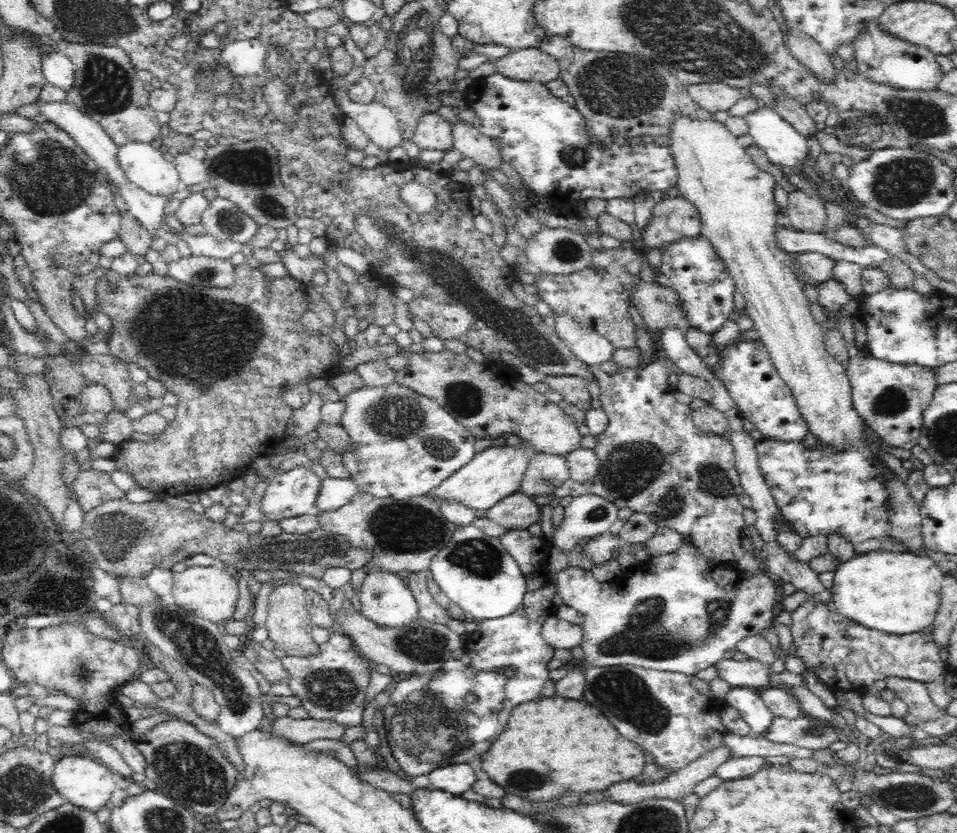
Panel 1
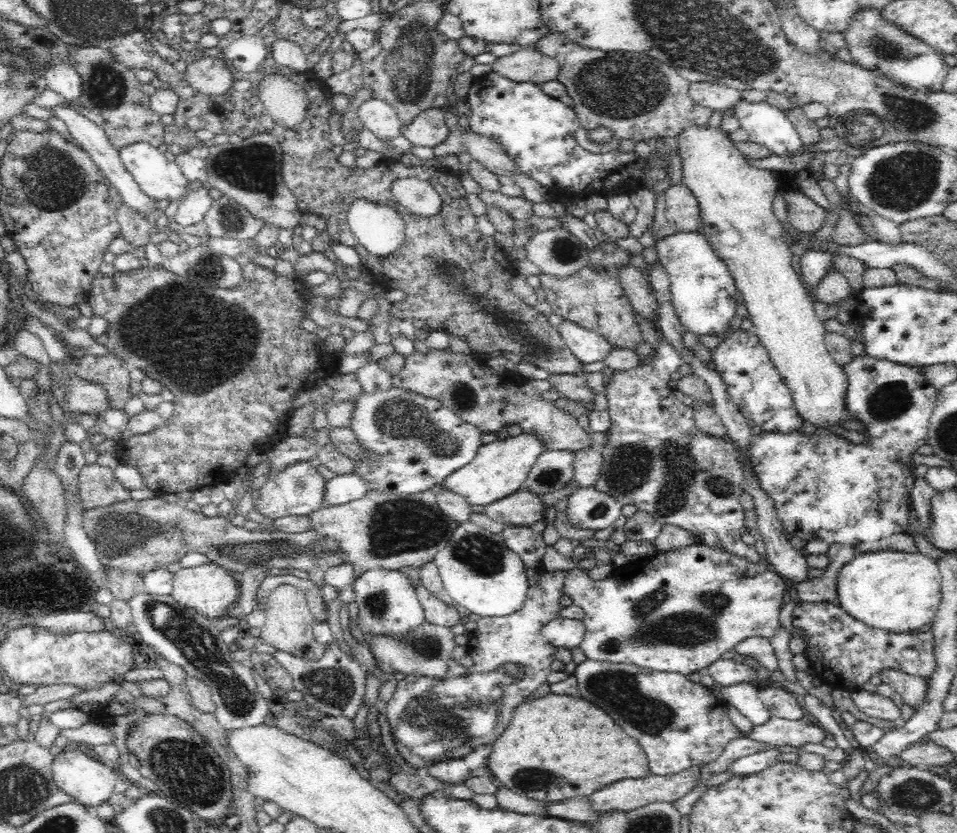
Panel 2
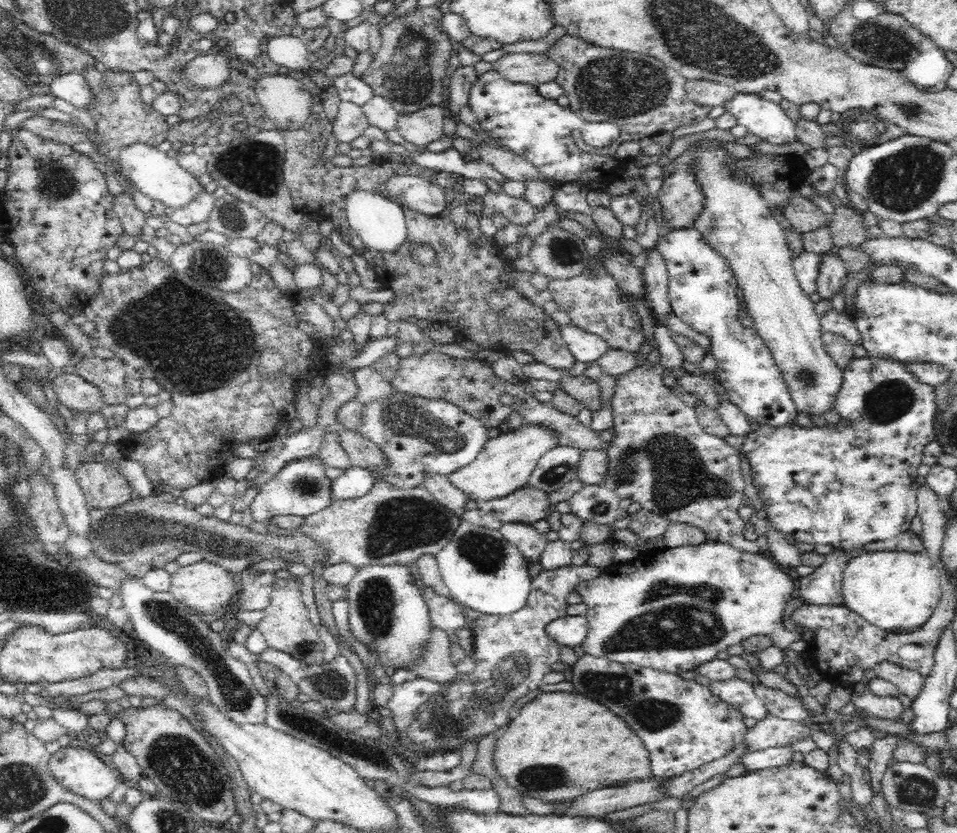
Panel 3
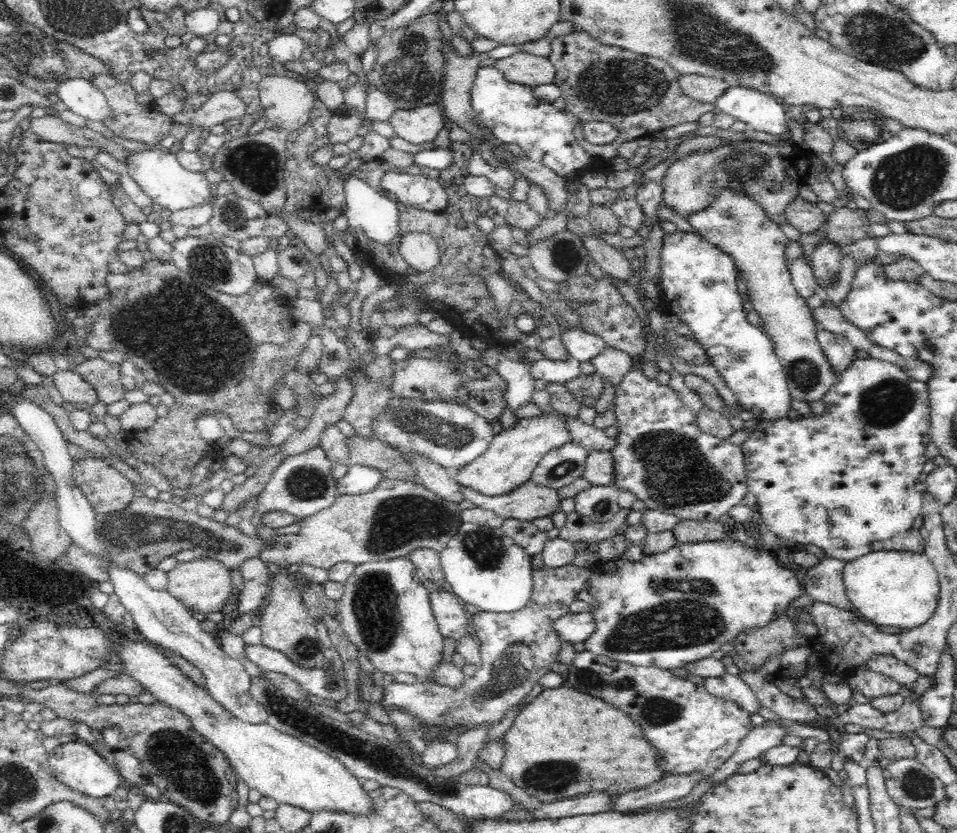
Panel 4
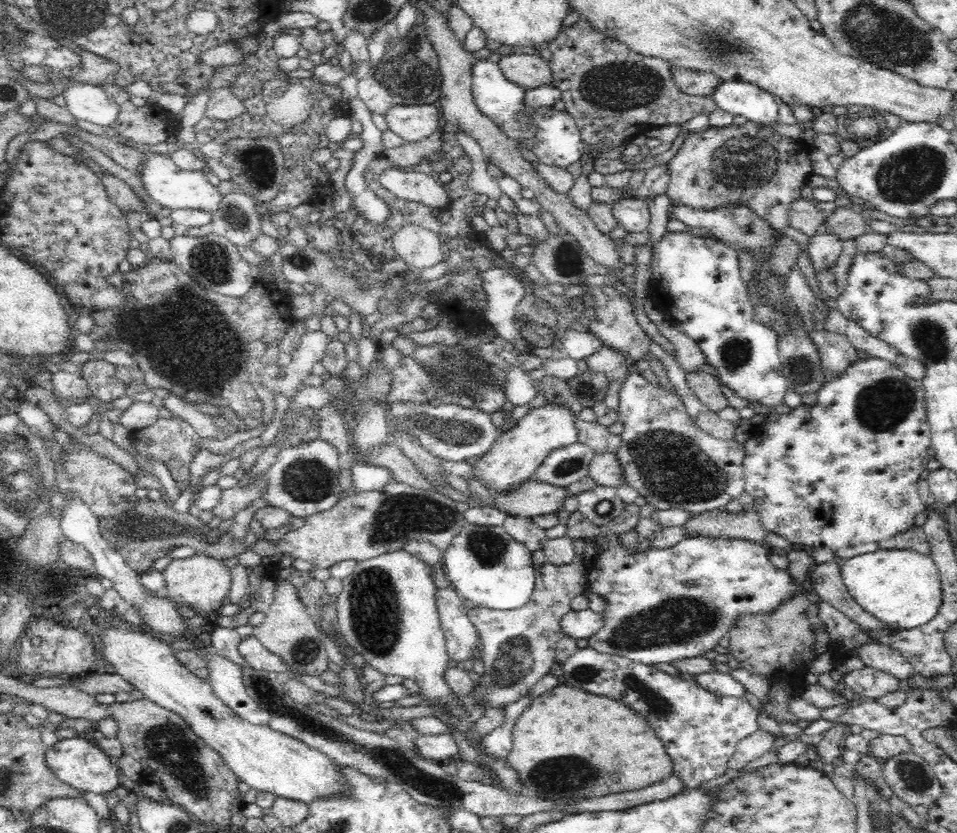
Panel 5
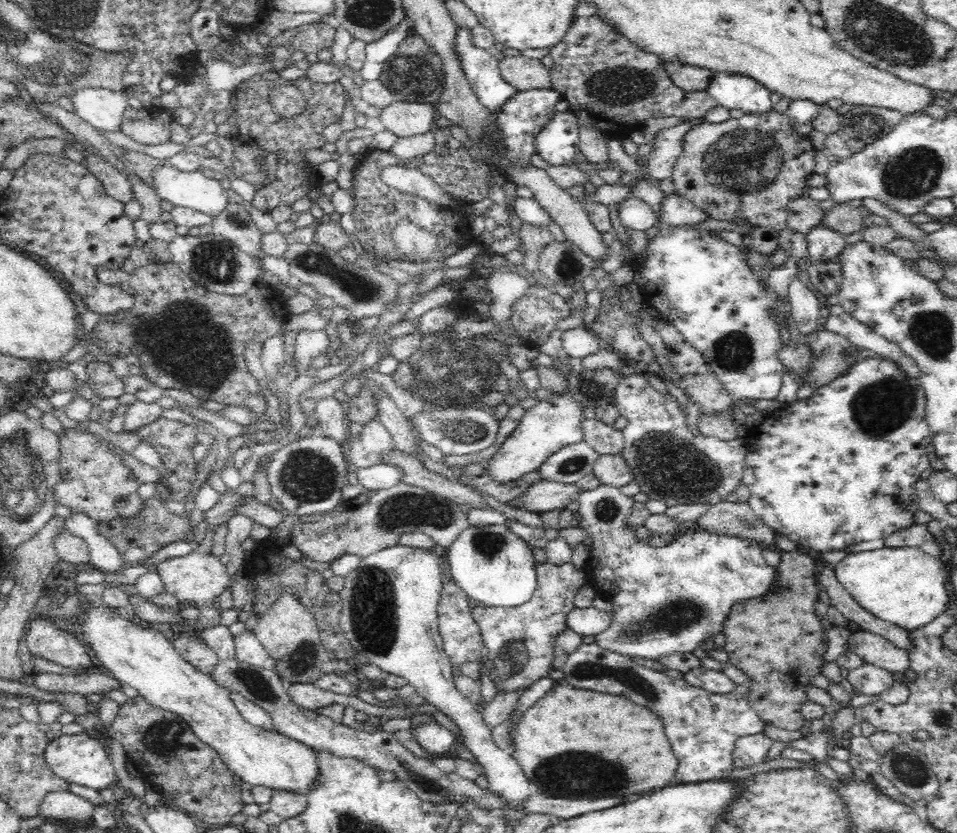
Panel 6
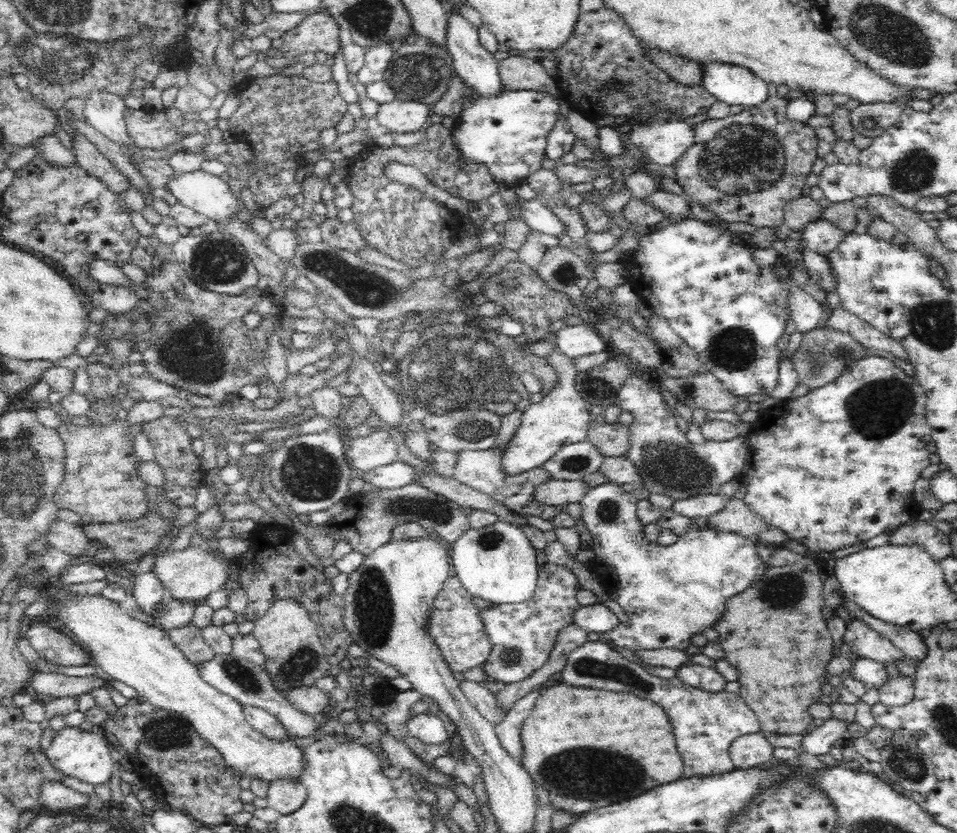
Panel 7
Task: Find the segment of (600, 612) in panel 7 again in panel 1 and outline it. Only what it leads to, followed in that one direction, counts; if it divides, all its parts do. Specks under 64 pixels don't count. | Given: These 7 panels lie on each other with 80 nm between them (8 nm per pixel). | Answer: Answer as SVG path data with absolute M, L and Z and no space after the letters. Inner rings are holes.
M554 614L544 620L541 635L555 649L571 649L582 643L583 626L562 620Z

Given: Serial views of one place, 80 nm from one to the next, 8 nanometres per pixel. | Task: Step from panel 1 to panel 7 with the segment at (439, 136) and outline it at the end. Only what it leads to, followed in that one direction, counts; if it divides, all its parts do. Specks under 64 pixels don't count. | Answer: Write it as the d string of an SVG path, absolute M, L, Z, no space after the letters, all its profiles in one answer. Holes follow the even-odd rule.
M398 98L378 106L377 121L392 133L409 133L424 130L432 107L418 100L403 101Z

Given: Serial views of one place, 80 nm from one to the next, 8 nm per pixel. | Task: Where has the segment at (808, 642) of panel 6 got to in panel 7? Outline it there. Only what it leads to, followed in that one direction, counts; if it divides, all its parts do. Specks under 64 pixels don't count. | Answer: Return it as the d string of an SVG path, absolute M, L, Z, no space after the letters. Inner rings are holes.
M784 546L771 547L770 559L765 562L765 571L762 578L756 581L752 586L749 586L745 591L740 594L732 595L726 599L725 605L721 615L717 618L713 629L717 632L720 646L724 651L724 659L738 671L738 684L740 684L740 690L738 695L744 699L744 703L748 708L752 710L752 713L756 715L758 723L760 723L760 729L765 734L778 734L778 735L805 735L813 727L812 716L808 713L808 708L815 703L821 702L822 685L830 678L827 674L828 663L835 658L834 656L834 639L832 639L832 633L828 630L826 625L826 619L822 615L822 608L824 608L824 595L822 594L824 581L824 574L821 568L818 566L815 560L803 556L800 553L792 551Z

